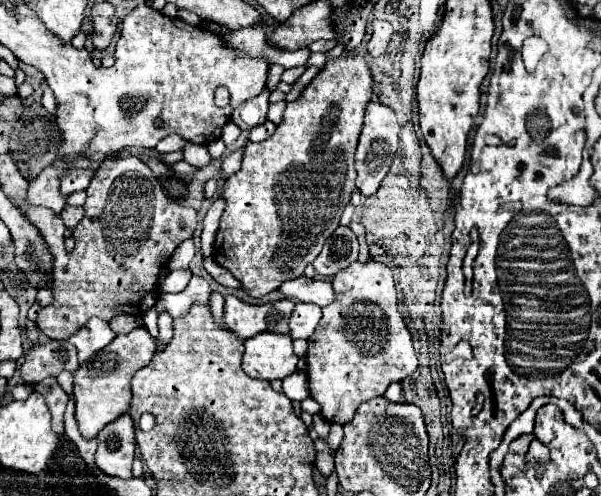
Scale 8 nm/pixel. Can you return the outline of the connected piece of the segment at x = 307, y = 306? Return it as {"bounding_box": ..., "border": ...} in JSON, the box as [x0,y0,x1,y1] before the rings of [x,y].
{"bounding_box":[289,303,321,339],"border":[[[297,303],[289,327],[291,327],[291,339],[309,339],[321,319],[321,307],[311,303]]]}

